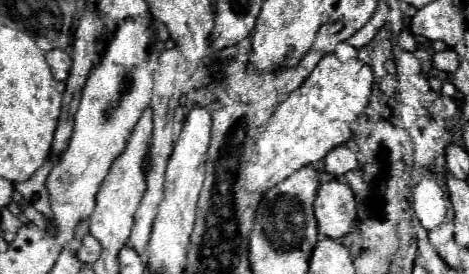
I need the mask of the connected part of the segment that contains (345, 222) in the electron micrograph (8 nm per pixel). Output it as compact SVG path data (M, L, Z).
M336 179L322 183L318 189L318 199L314 203L314 215L320 235L328 239L350 235L356 221L354 195L350 187Z

